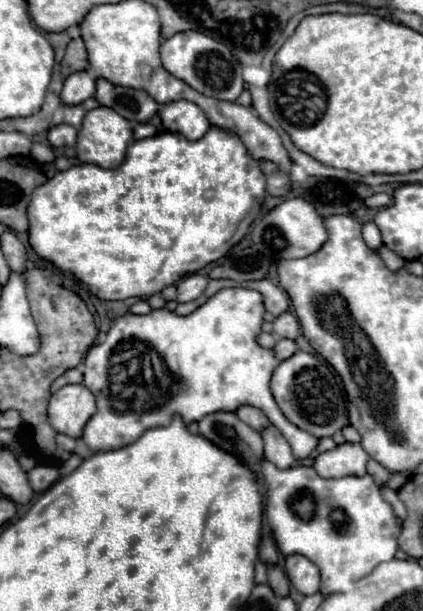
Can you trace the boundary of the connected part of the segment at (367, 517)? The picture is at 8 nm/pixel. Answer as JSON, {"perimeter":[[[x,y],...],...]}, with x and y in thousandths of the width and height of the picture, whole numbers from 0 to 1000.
{"perimeter":[[[617,755],[631,804],[631,849],[669,908],[707,905],[759,935],[754,971],[811,971],[835,951],[868,944],[896,921],[924,918],[939,905],[948,849],[901,813],[901,797],[877,777],[759,784],[740,764],[655,768],[641,755]]]}

